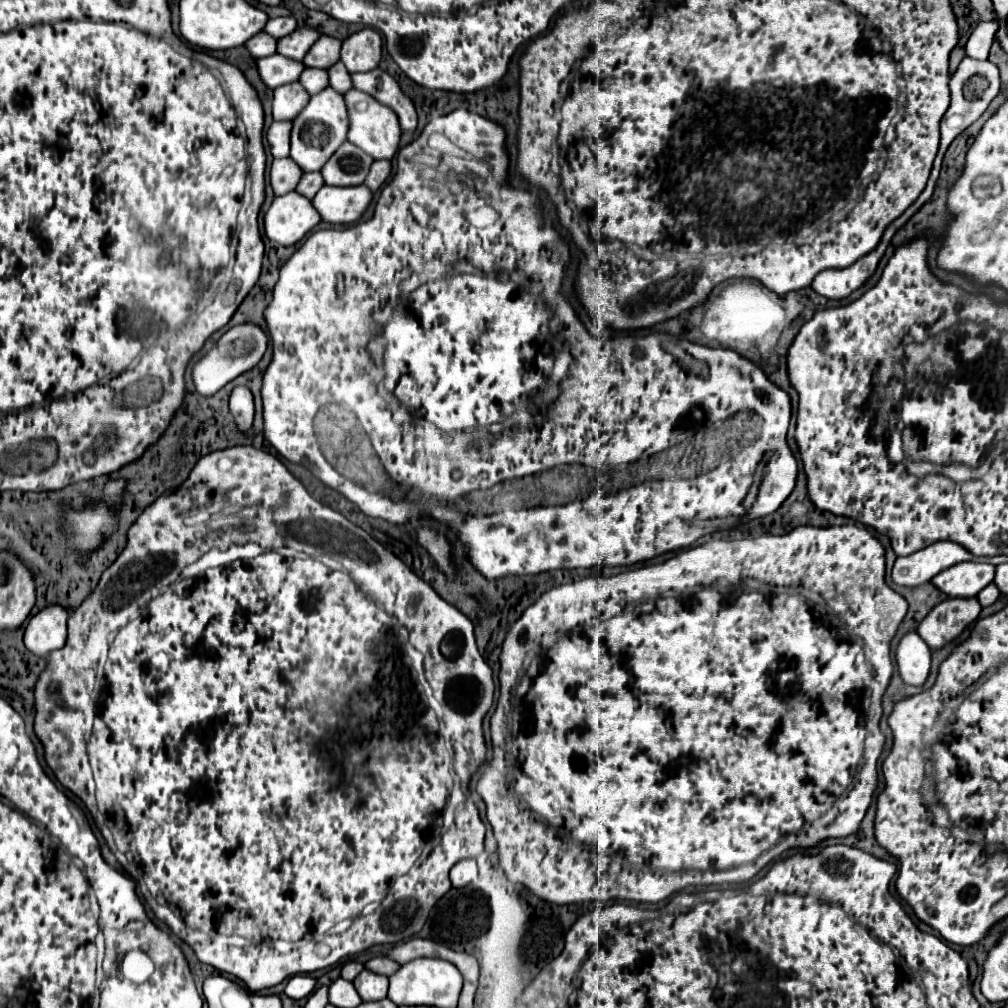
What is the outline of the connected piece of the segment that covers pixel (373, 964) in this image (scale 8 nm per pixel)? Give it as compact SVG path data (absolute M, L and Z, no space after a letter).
M376 956L376 958L372 958L372 960L366 962L366 968L372 970L372 972L376 972L376 974L392 976L392 974L400 968L400 964L396 964L396 962L390 960L388 956Z

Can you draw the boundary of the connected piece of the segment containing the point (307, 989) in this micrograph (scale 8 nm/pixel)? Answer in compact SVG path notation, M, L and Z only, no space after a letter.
M296 974L296 976L292 976L292 978L288 980L284 994L290 996L290 998L294 998L294 1000L298 1000L298 998L306 998L306 996L312 994L314 986L316 986L316 980L314 980L312 976Z

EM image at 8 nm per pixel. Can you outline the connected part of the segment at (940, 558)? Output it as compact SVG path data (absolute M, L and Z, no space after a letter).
M940 540L910 556L896 558L894 568L892 568L894 584L920 586L920 584L930 582L938 572L942 572L944 568L950 568L950 560L954 560L960 548L964 546L952 540Z

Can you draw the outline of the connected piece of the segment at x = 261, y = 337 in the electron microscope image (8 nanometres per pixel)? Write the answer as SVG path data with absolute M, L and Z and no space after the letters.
M240 324L240 326L234 326L230 328L220 340L218 344L202 358L194 364L192 368L192 378L194 378L194 384L196 384L196 390L202 394L202 396L212 396L216 394L222 386L226 386L230 380L234 380L236 376L244 374L246 370L254 368L264 352L268 348L268 336L266 332L258 326L258 324Z

